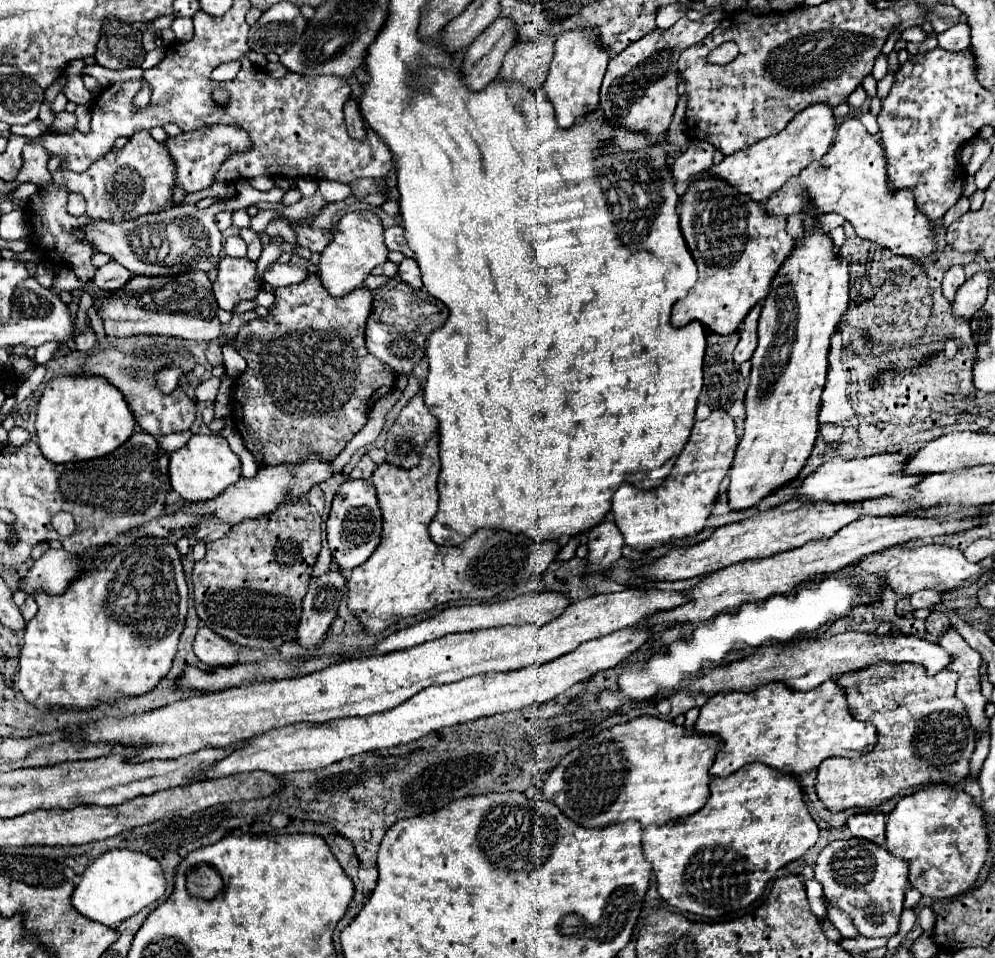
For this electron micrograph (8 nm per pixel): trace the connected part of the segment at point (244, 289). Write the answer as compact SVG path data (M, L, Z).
M222 257L218 263L218 277L214 281L214 295L224 311L234 311L236 303L252 301L260 293L262 283L256 275L256 263L244 259Z

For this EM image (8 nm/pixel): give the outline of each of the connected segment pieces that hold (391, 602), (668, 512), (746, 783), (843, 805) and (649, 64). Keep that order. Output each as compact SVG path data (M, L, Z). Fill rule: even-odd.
M434 435L420 459L420 465L402 471L396 467L390 467L388 463L380 465L376 473L372 475L372 485L378 495L378 503L382 509L382 539L372 557L358 565L348 581L348 609L350 613L358 619L364 631L368 633L382 633L390 625L396 623L398 617L412 617L424 611L434 609L436 605L448 603L452 599L468 599L468 597L496 597L498 593L506 591L506 587L512 587L520 581L526 581L534 575L540 575L546 571L546 567L556 559L558 555L558 543L546 541L546 543L536 543L530 537L520 537L520 535L510 535L504 531L492 531L492 529L480 529L472 539L466 539L458 547L438 547L430 535L428 535L428 525L432 517L436 515L438 507L438 489L436 481L440 475L440 459L438 459L438 435Z
M716 409L706 421L696 421L690 441L684 451L678 455L672 475L664 481L662 487L652 491L638 491L630 485L622 485L612 499L614 523L624 535L628 547L650 551L672 543L674 539L694 537L704 529L704 523L712 511L712 505L720 493L720 483L726 477L738 437L734 431L732 417Z
M752 763L728 777L714 777L710 781L708 803L692 817L644 829L642 849L644 857L652 863L658 893L668 905L678 911L714 919L754 903L764 893L772 875L790 861L800 859L816 841L818 825L804 805L798 779L768 765Z
M876 665L876 669L864 669L864 673L844 673L844 677L836 677L834 681L844 689L852 717L858 721L870 721L878 729L878 743L864 757L858 759L830 757L820 763L814 789L828 811L838 813L850 807L878 807L884 801L898 795L902 789L928 783L956 785L968 777L970 773L968 763L974 753L976 739L964 703L958 701L954 695L958 673L946 669L936 677L928 677L924 669L920 669L918 665L898 665L896 669L892 669L890 665Z
M716 9L710 15L704 15L698 21L682 17L674 27L646 35L644 39L628 45L620 55L608 63L604 83L600 89L600 109L604 111L606 121L612 127L622 127L634 133L660 135L668 129L676 103L678 103L678 69L676 61L684 49L696 45L706 35L710 35L716 25L724 19L724 9Z

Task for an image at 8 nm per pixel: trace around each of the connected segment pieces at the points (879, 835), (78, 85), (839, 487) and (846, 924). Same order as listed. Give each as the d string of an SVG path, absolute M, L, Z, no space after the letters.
M858 813L848 819L848 829L852 837L872 841L876 845L884 845L884 827L886 815L882 813Z
M78 61L78 63L72 63L72 65L66 67L68 83L64 85L62 93L72 103L92 103L92 95L90 95L90 91L82 83L82 75L80 75L82 67L84 67L84 61Z
M882 453L882 455L864 457L864 459L834 457L804 479L802 487L798 489L798 495L808 497L810 501L832 501L832 503L864 501L864 499L892 495L900 489L915 486L922 479L922 475L904 473L908 459L910 459L908 453Z
M824 901L826 903L826 909L828 909L828 919L834 923L834 927L842 933L842 937L856 937L858 935L858 929L854 927L852 919L848 913L844 913L842 909L834 907L832 903Z

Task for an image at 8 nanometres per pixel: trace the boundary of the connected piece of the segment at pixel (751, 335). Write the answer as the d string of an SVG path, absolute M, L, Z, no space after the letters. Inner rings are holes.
M758 303L750 313L748 317L744 319L742 327L740 327L740 341L738 341L738 347L734 351L734 361L740 365L744 361L748 361L756 349L756 327L758 327L758 317L760 317L760 311L762 311L762 303Z

